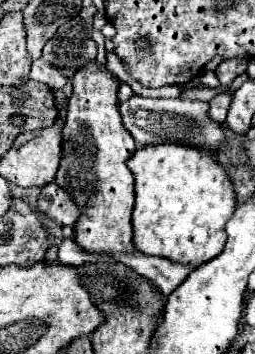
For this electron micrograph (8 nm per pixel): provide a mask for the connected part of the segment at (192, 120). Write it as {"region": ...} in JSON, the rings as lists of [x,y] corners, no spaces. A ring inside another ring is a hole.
{"region":[[[133,95],[129,101],[119,103],[119,113],[125,129],[135,139],[137,147],[141,145],[157,145],[157,143],[185,143],[199,149],[217,151],[221,143],[225,143],[225,135],[219,123],[211,121],[207,115],[207,103],[201,101],[183,101],[183,99],[145,99]]]}

